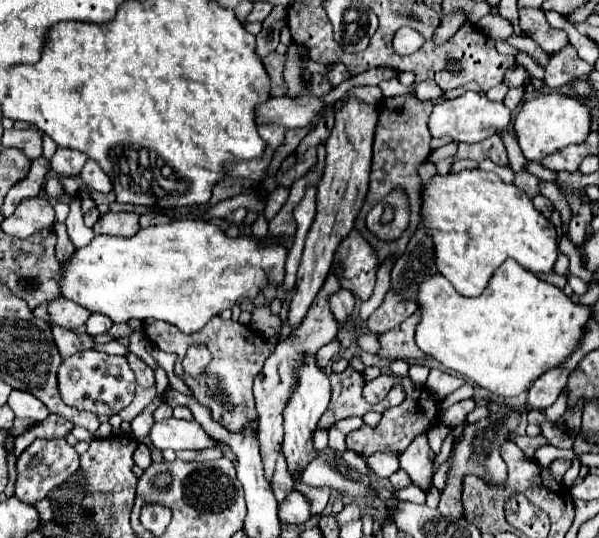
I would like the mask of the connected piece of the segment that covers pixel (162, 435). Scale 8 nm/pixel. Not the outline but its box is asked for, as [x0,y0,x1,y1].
[151,419,221,449]

